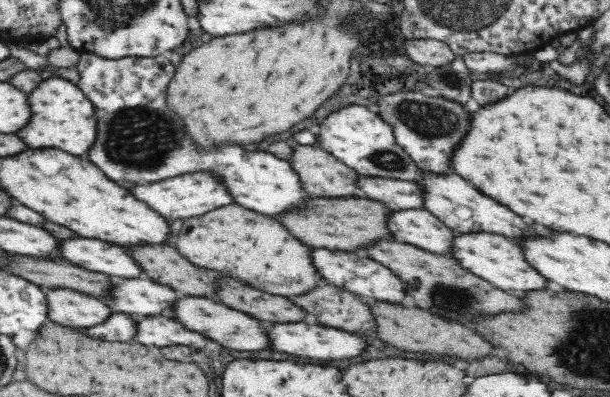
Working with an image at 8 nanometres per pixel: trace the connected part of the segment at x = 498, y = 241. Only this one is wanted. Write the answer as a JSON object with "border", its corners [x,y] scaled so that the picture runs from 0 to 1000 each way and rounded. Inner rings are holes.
{"border":[[[761,589],[749,605],[751,610],[744,610],[743,635],[728,642],[749,650],[764,675],[787,690],[787,698],[810,713],[813,723],[851,743],[898,730],[902,708],[875,673],[869,655],[862,655],[852,610],[816,589]]]}

